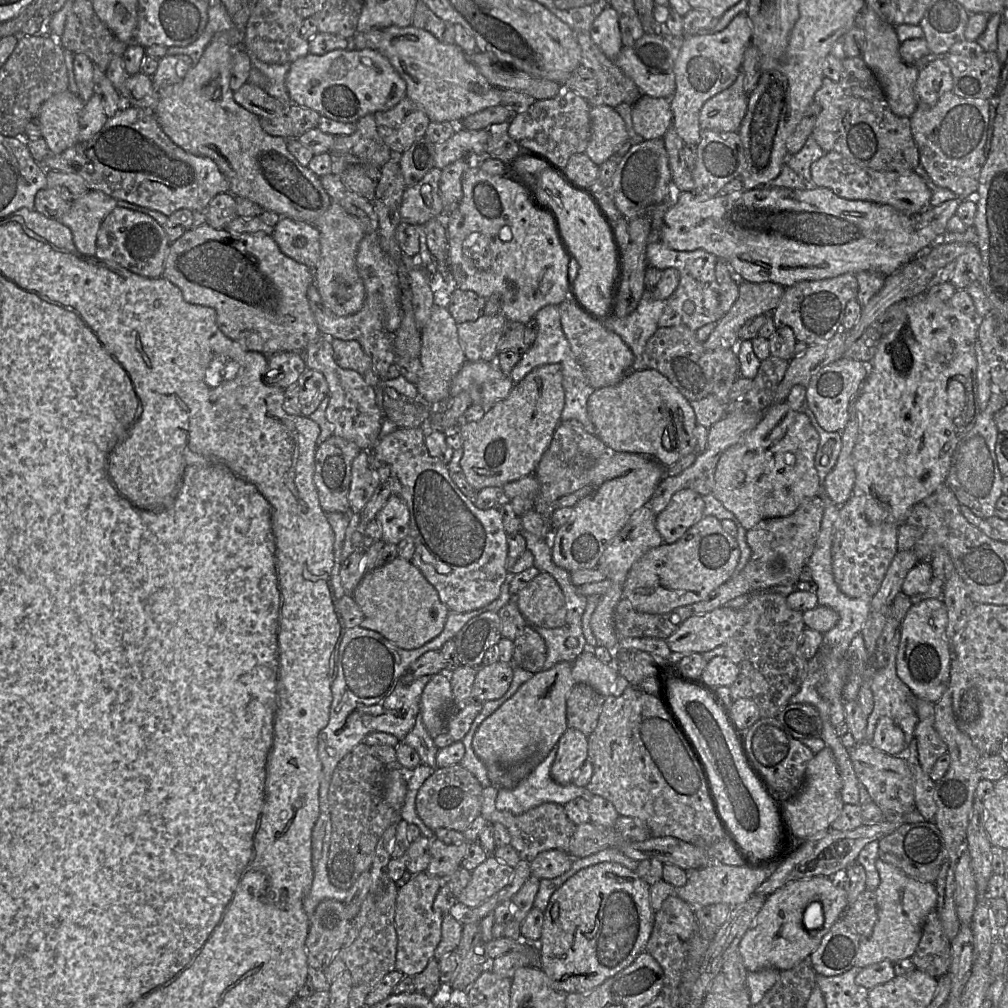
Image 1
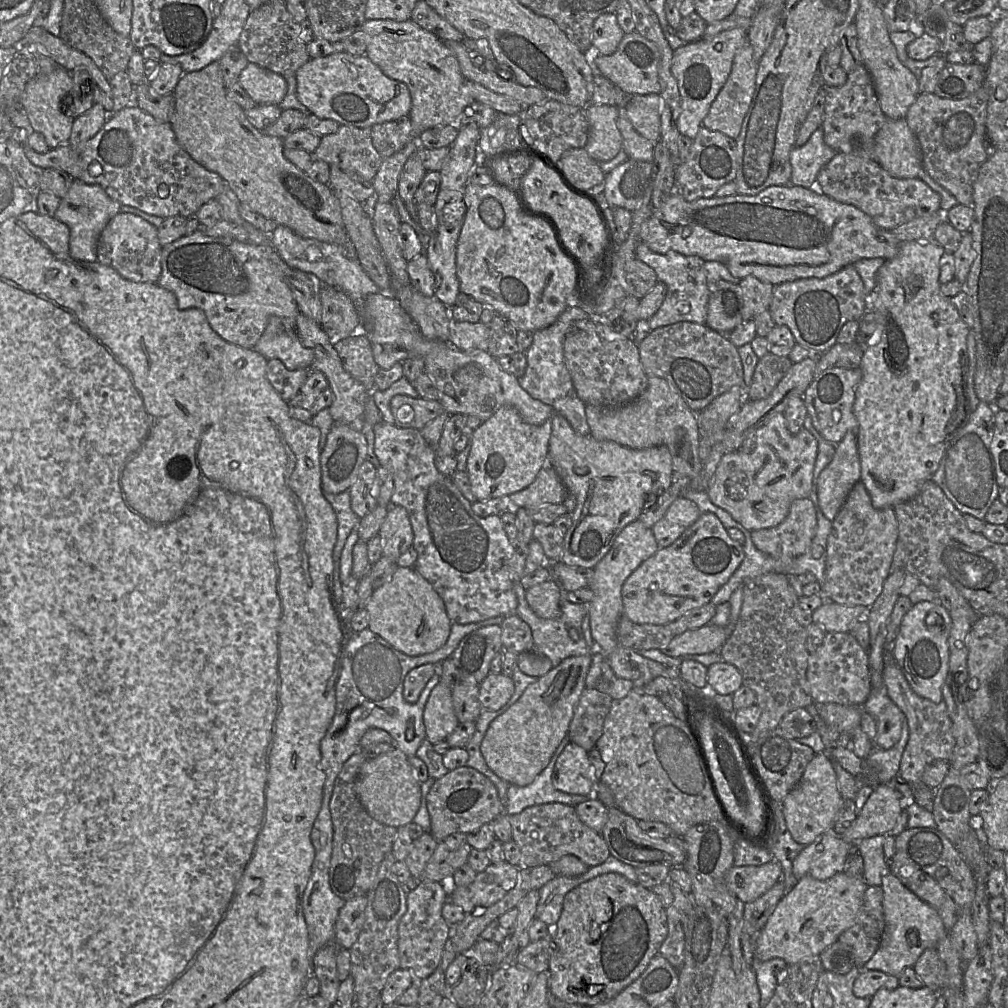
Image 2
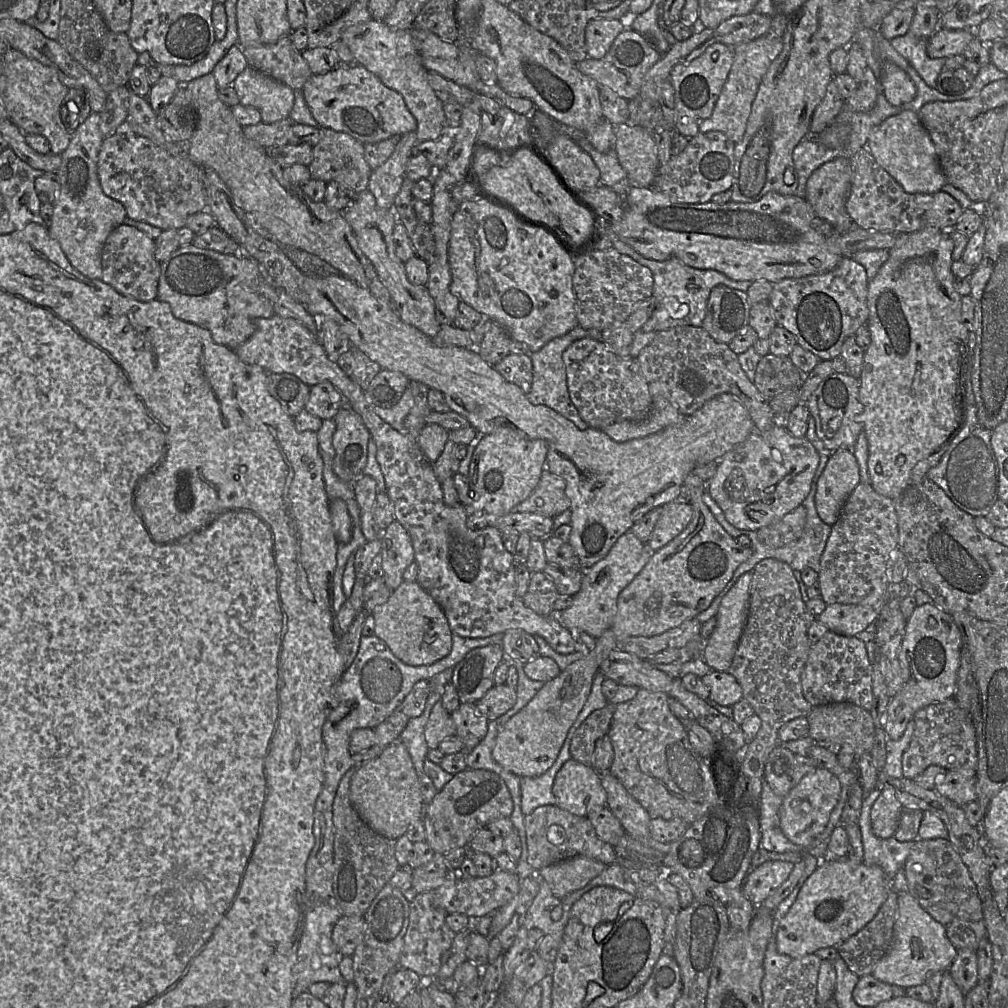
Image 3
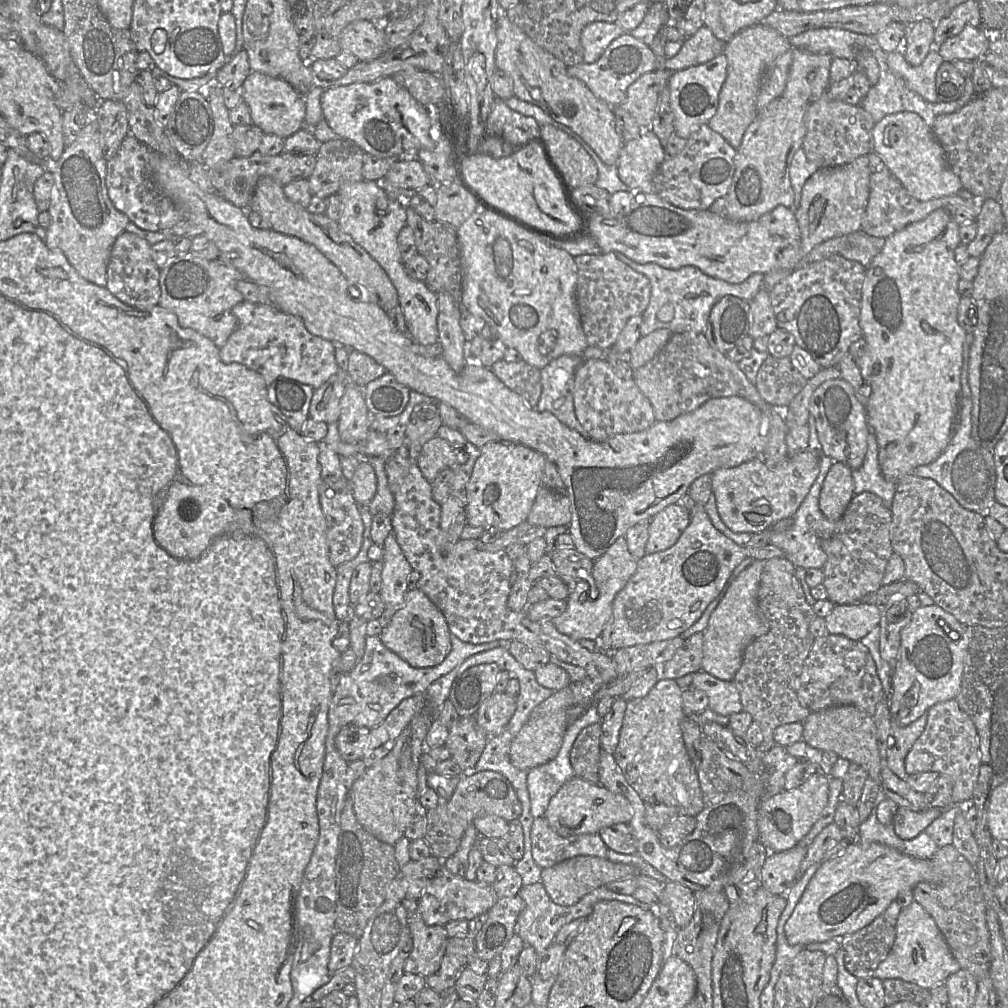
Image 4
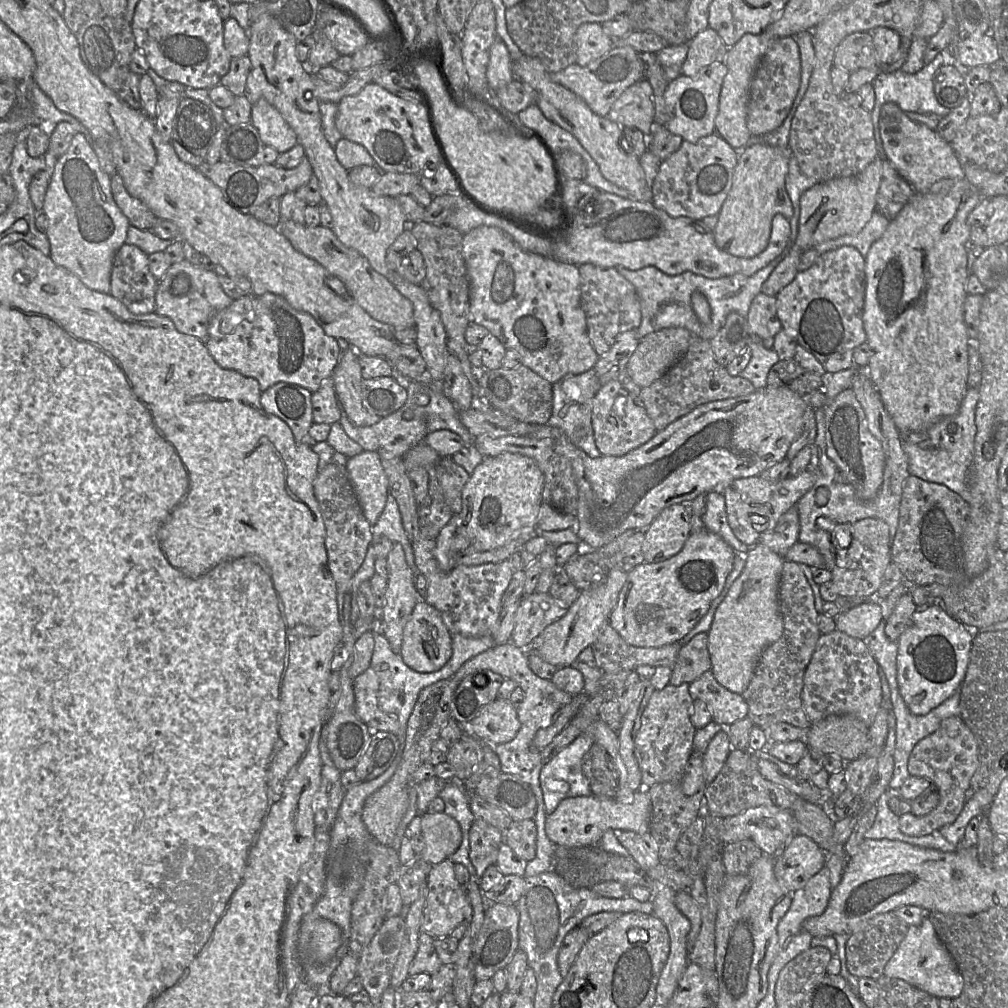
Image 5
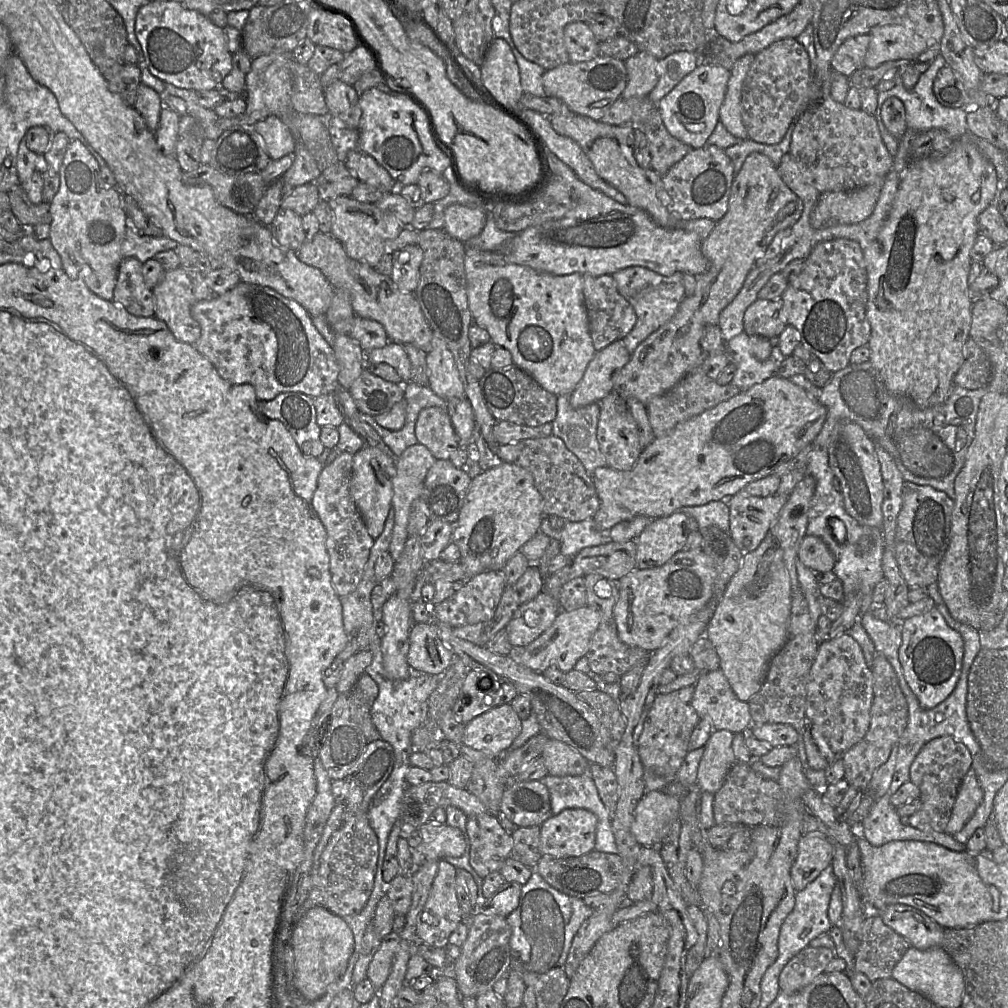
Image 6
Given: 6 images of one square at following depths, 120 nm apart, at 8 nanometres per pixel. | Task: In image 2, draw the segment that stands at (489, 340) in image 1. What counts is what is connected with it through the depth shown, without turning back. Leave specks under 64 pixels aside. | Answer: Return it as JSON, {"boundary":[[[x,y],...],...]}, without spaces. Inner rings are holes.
{"boundary":[[[454,319],[450,322],[448,342],[461,350],[488,349],[490,339],[489,325],[481,321],[476,323],[459,322]]]}

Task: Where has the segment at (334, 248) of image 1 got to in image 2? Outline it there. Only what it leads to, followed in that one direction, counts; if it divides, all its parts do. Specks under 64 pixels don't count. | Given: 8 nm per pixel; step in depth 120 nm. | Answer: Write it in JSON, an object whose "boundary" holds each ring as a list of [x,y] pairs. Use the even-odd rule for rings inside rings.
{"boundary":[[[322,285],[321,303],[320,324],[334,345],[351,335],[360,316],[351,298],[334,286]]]}

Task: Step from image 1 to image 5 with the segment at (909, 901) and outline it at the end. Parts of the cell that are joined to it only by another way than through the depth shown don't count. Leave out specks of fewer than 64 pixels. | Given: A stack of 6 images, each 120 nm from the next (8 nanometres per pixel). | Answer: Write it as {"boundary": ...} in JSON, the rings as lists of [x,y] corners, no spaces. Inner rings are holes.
{"boundary":[[[927,917],[918,926],[908,926],[904,939],[885,965],[883,975],[901,979],[937,998],[953,1000],[963,992],[964,987],[961,972]]]}

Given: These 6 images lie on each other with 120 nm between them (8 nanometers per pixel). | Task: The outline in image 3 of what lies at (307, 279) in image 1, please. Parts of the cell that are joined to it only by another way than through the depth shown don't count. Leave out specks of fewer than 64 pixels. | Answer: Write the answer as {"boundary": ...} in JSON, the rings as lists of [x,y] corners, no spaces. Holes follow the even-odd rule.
{"boundary":[[[190,244],[178,247],[161,263],[156,299],[167,302],[176,318],[206,328],[210,331],[214,342],[234,351],[254,332],[255,319],[269,318],[275,314],[274,302],[278,291],[283,290],[267,282],[261,273],[261,266],[252,257],[242,252],[230,255],[221,254]]]}

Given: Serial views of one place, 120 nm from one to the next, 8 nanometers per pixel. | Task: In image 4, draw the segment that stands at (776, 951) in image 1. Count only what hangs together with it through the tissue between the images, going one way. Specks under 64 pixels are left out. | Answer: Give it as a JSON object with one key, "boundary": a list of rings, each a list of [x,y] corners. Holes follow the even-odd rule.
{"boundary":[[[850,842],[842,854],[820,863],[785,924],[787,941],[805,947],[852,934],[882,914],[901,891],[931,881],[932,874],[929,859],[917,859],[877,842]]]}

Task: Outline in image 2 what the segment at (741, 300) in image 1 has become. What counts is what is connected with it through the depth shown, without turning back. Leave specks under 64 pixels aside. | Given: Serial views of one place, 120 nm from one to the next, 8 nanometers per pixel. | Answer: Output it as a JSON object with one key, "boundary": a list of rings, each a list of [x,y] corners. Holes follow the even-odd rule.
{"boundary":[[[747,276],[739,280],[742,290],[742,318],[753,319],[757,314],[769,310],[774,285],[760,281],[756,277]]]}

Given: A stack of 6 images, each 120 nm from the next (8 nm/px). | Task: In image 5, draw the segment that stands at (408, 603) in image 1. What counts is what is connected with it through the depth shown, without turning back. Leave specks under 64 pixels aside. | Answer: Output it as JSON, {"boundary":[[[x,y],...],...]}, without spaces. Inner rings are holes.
{"boundary":[[[425,599],[417,602],[404,627],[400,655],[408,667],[421,673],[440,670],[452,656],[452,634],[446,627],[440,612]]]}

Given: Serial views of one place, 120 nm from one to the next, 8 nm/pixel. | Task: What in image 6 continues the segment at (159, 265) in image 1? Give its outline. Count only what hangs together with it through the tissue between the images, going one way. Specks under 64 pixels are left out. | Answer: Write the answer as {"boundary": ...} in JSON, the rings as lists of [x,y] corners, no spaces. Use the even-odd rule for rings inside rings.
{"boundary":[[[136,258],[122,259],[118,268],[113,302],[134,316],[153,317],[154,295],[152,289],[148,288],[144,282],[142,266],[143,263]]]}

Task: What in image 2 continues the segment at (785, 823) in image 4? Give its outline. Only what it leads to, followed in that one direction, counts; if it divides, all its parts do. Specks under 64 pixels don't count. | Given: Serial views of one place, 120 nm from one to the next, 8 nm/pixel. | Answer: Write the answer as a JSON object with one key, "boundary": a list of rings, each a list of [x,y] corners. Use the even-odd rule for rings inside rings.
{"boundary":[[[824,751],[816,753],[806,766],[800,781],[782,801],[782,812],[792,838],[797,843],[806,846],[820,835],[832,831],[843,803],[844,799],[838,790],[832,761]]]}

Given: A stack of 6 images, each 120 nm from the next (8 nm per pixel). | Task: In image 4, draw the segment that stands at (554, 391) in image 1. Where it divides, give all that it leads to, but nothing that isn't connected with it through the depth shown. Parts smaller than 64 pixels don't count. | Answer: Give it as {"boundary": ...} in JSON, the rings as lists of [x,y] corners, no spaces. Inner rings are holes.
{"boundary":[[[498,440],[484,445],[467,483],[467,525],[482,527],[492,536],[526,521],[542,486],[546,460],[540,451],[518,443]]]}

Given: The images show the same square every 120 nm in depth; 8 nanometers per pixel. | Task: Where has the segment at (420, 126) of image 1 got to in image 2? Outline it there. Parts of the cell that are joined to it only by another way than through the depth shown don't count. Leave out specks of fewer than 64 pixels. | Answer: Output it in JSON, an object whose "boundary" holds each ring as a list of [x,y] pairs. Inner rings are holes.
{"boundary":[[[409,115],[399,119],[375,124],[371,127],[374,148],[383,157],[390,157],[414,140],[414,131]]]}

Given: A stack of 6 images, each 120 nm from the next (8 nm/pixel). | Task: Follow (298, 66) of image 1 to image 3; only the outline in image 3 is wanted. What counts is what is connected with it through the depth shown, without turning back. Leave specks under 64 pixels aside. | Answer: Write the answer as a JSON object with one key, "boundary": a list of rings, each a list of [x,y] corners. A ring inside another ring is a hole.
{"boundary":[[[341,64],[325,74],[312,74],[301,90],[305,103],[321,128],[347,133],[364,144],[380,142],[416,129],[417,121],[400,93],[387,87],[360,64]]]}

